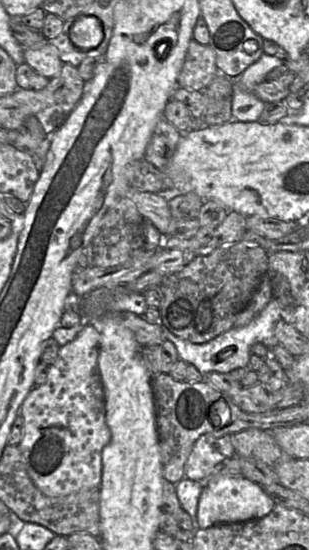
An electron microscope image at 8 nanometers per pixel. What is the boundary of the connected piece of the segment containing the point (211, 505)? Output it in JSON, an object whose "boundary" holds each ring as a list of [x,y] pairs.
{"boundary":[[[243,475],[215,476],[203,482],[197,508],[197,527],[201,529],[221,523],[237,523],[262,518],[269,514],[276,504],[262,486]]]}

